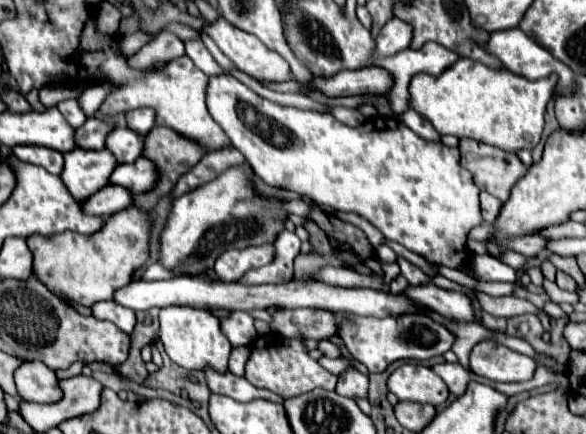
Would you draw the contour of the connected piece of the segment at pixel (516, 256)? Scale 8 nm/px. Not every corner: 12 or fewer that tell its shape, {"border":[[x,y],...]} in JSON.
{"border":[[506,251],[497,259],[514,269],[521,268],[527,257]]}

